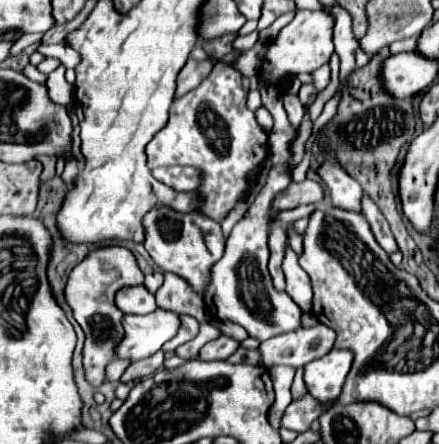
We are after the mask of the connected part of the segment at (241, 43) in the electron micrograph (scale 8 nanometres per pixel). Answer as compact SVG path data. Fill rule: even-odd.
M252 31L248 35L238 35L234 41L234 49L236 51L248 51L256 41L258 41L258 31Z

